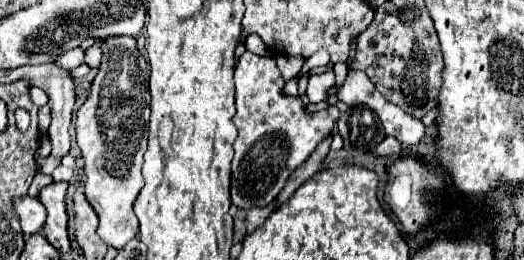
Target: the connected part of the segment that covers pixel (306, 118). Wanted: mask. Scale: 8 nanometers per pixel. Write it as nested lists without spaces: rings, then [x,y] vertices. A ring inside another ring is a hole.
[[[243,53],[235,65],[235,101],[237,101],[237,129],[239,135],[233,143],[235,157],[231,163],[231,203],[237,209],[253,209],[267,207],[279,191],[285,187],[289,175],[307,161],[307,157],[315,151],[315,147],[335,129],[335,121],[339,119],[339,109],[331,105],[329,109],[307,113],[301,109],[299,97],[289,97],[283,93],[285,81],[271,57],[259,57],[253,53]]]

